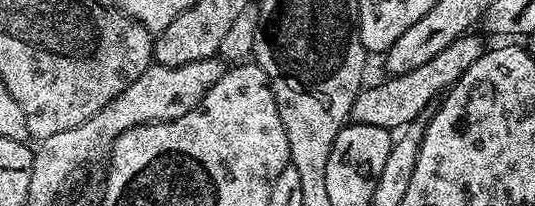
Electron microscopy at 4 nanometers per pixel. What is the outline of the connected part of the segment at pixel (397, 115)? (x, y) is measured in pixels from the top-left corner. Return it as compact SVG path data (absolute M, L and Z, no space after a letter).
M464 34L459 40L447 44L447 48L439 52L439 56L427 60L427 64L419 64L419 68L411 68L411 72L386 77L386 82L381 82L378 86L366 85L359 92L359 96L355 96L355 104L351 104L350 119L390 132L400 131L409 123L418 121L422 117L421 112L425 109L428 111L438 101L439 96L444 95L450 86L454 86L459 76L463 76L463 72L467 72L467 68L471 68L471 64L475 64L475 60L485 54L486 39L478 34Z

